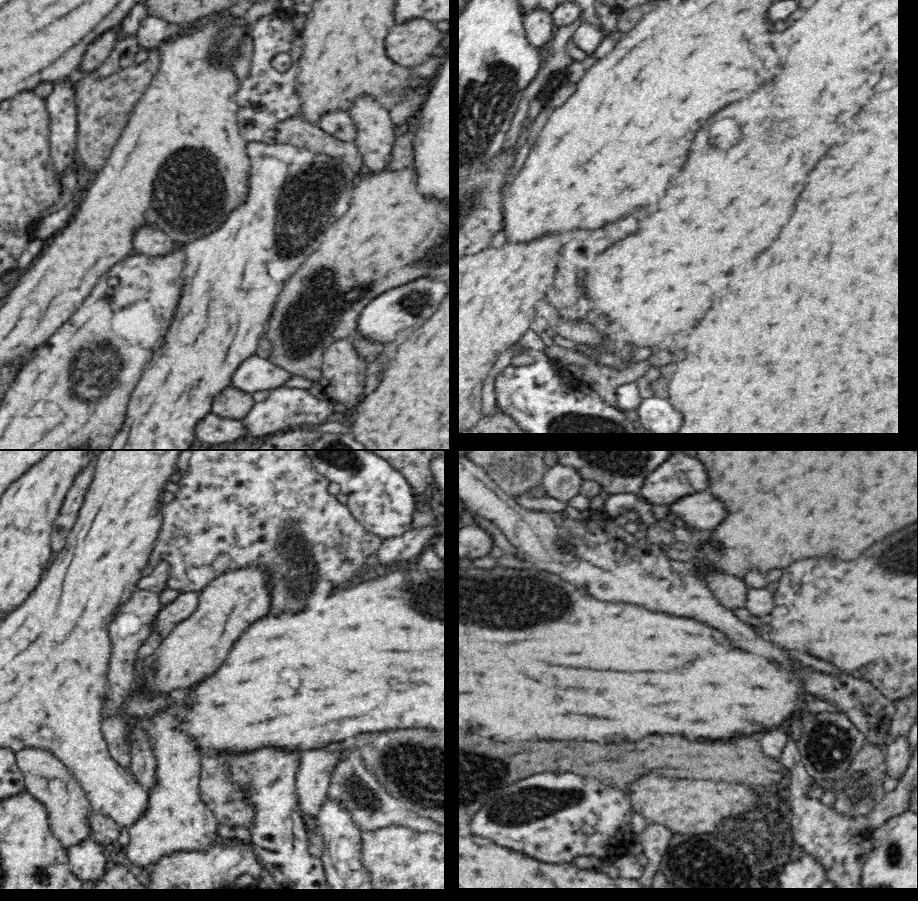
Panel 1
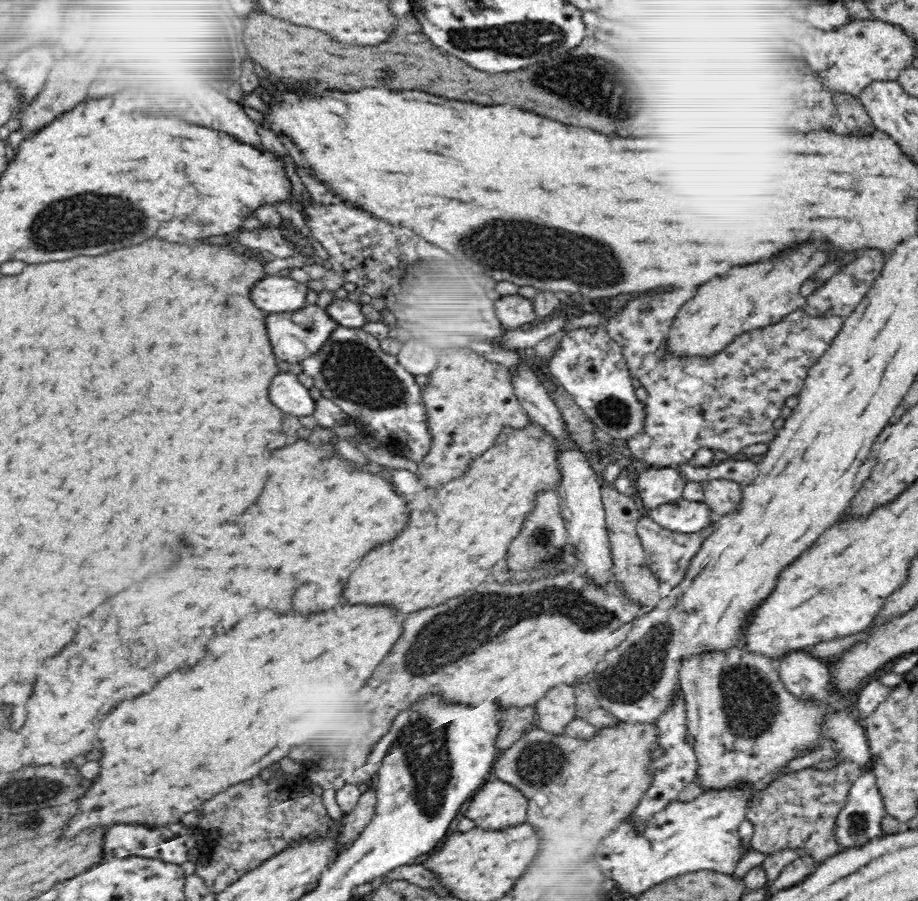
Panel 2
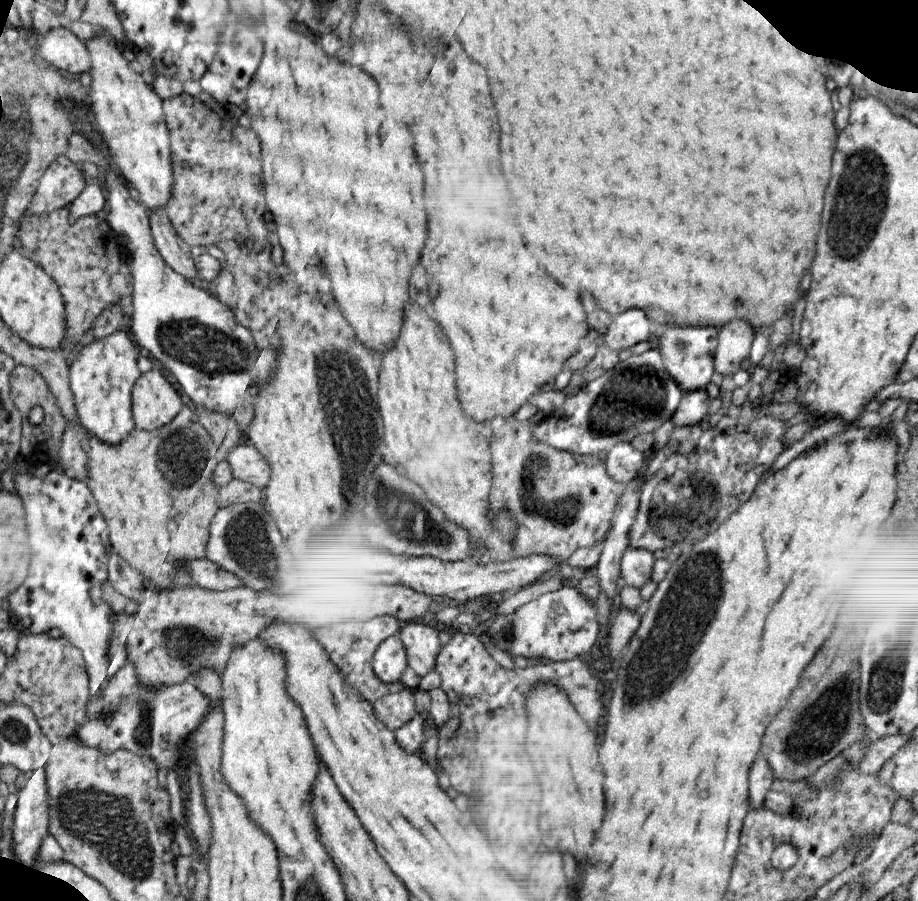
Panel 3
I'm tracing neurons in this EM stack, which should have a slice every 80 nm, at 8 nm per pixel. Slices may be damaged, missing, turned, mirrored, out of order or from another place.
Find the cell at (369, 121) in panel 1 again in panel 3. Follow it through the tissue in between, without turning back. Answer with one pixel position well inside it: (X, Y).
(250, 467)

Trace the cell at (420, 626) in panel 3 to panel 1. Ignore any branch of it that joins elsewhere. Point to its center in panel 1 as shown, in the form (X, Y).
(285, 407)

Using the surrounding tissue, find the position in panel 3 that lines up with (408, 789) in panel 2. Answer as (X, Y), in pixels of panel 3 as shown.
(201, 323)

